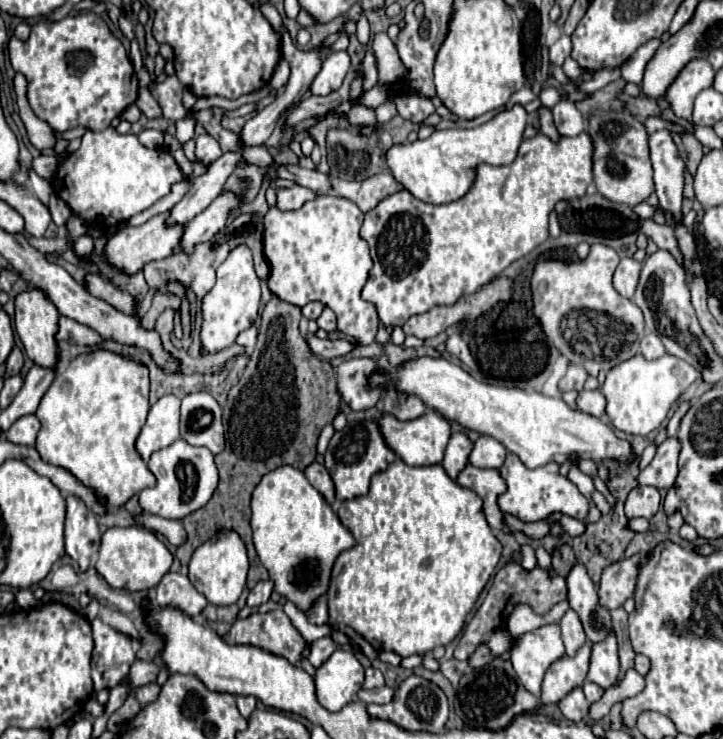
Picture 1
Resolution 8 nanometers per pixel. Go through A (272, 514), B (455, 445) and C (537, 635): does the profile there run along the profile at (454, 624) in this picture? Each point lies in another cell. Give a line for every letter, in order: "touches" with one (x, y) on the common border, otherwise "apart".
A: touches (341, 551)
B: touches (446, 472)
C: apart

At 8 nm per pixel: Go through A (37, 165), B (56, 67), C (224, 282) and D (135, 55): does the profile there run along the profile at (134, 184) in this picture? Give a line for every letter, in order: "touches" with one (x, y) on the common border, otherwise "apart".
A: touches (55, 171)
B: touches (99, 130)
C: apart
D: apart

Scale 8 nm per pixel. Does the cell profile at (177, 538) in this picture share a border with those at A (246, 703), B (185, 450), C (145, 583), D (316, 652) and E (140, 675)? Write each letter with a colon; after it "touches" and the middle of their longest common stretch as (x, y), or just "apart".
A: apart
B: touches (162, 517)
C: touches (146, 528)
D: apart
E: apart

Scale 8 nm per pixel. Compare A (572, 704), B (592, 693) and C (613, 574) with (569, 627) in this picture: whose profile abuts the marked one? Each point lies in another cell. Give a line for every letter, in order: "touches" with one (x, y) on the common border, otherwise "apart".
A: apart
B: apart
C: apart

